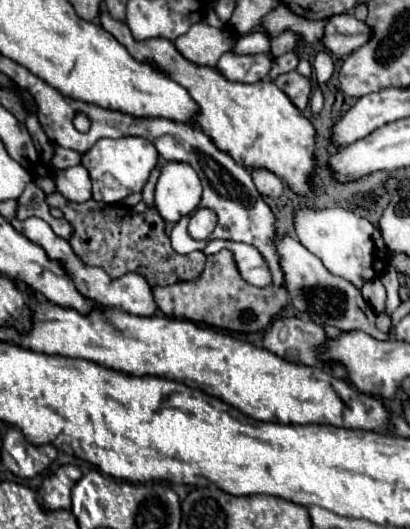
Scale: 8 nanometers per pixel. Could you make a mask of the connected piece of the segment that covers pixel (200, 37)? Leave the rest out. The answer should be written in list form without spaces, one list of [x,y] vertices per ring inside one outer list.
[[[196,23],[188,33],[178,37],[174,45],[188,61],[204,67],[214,67],[226,51],[232,51],[234,37],[226,29]]]

